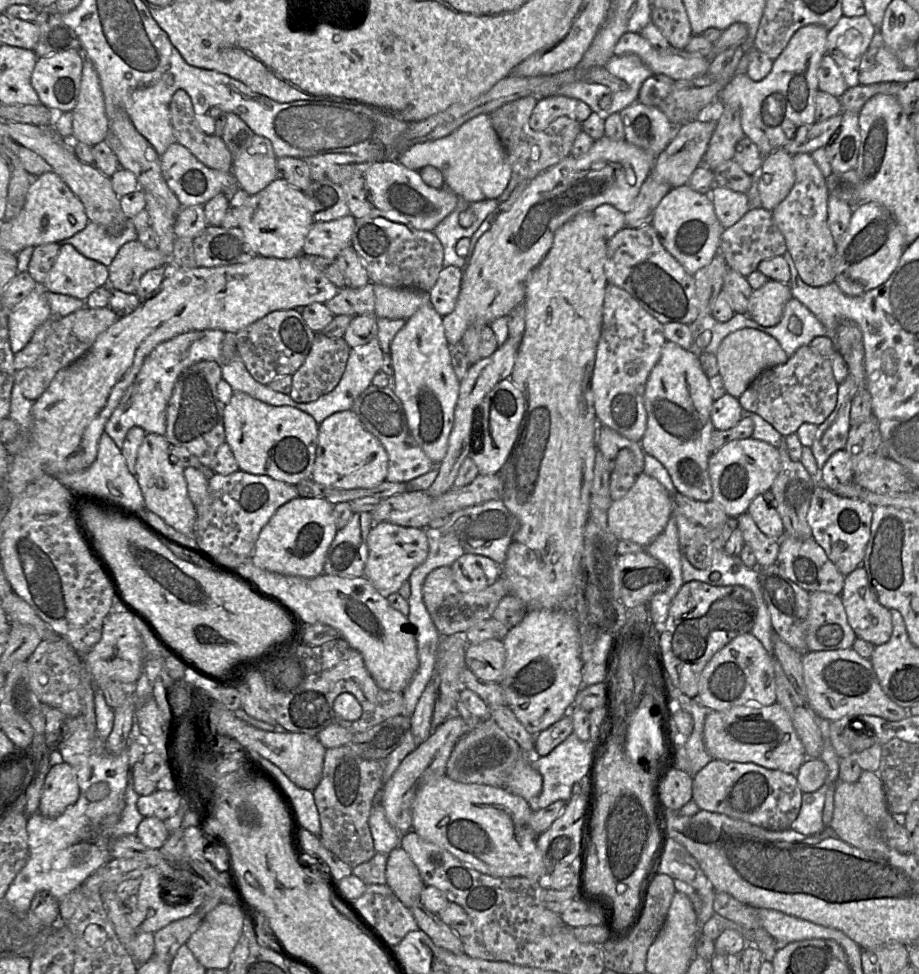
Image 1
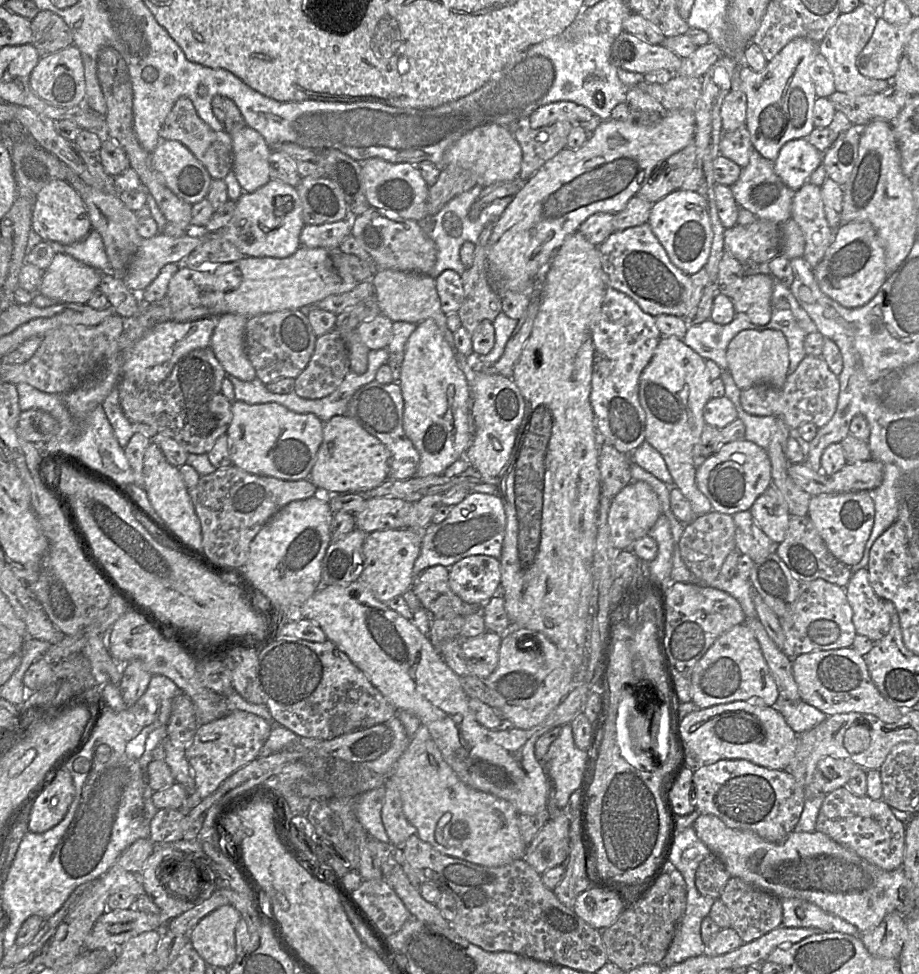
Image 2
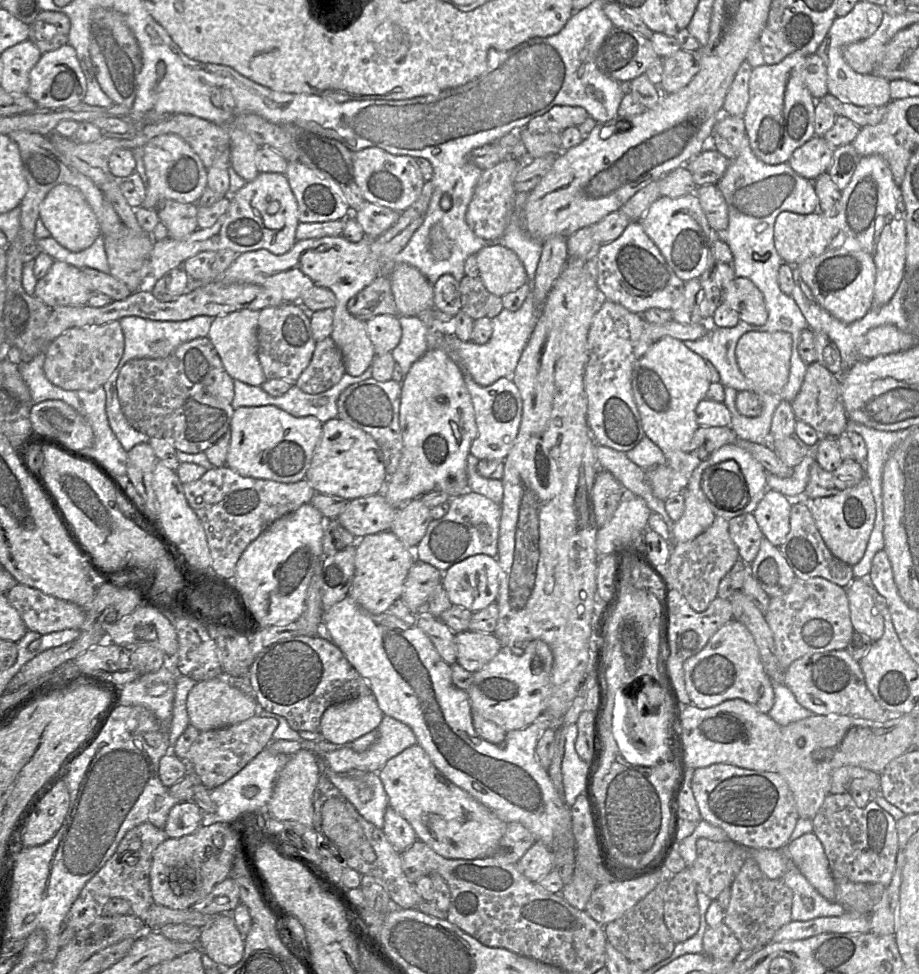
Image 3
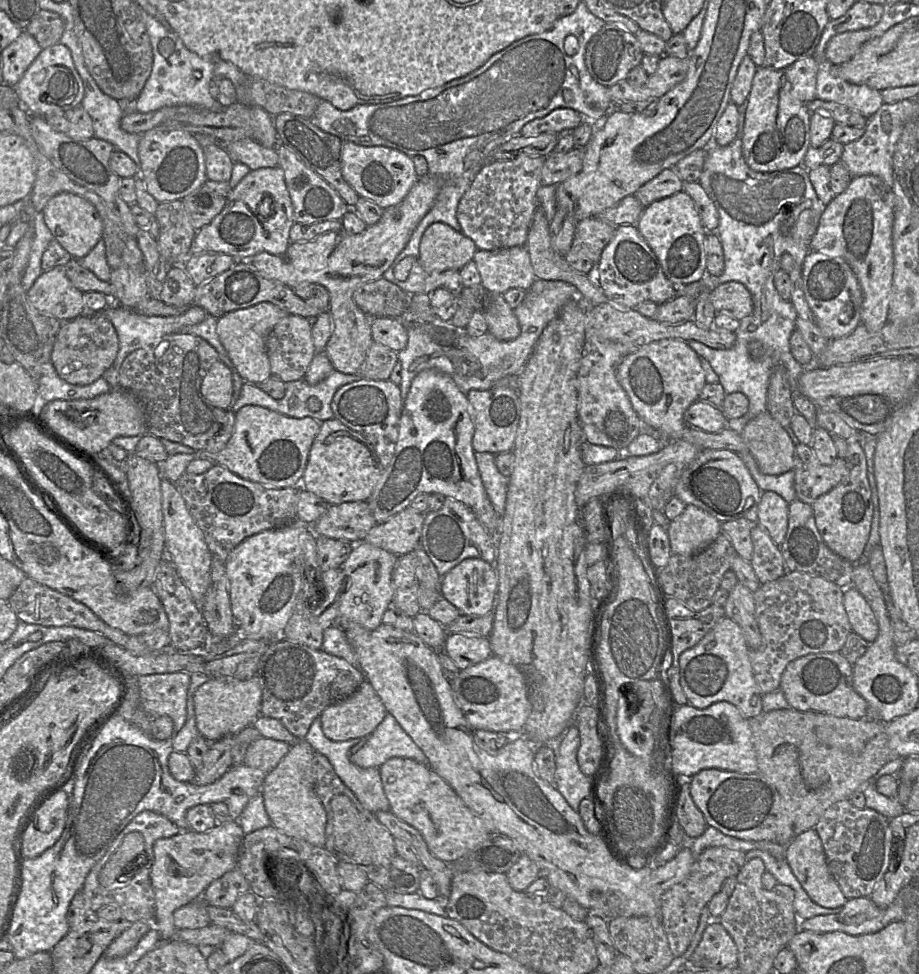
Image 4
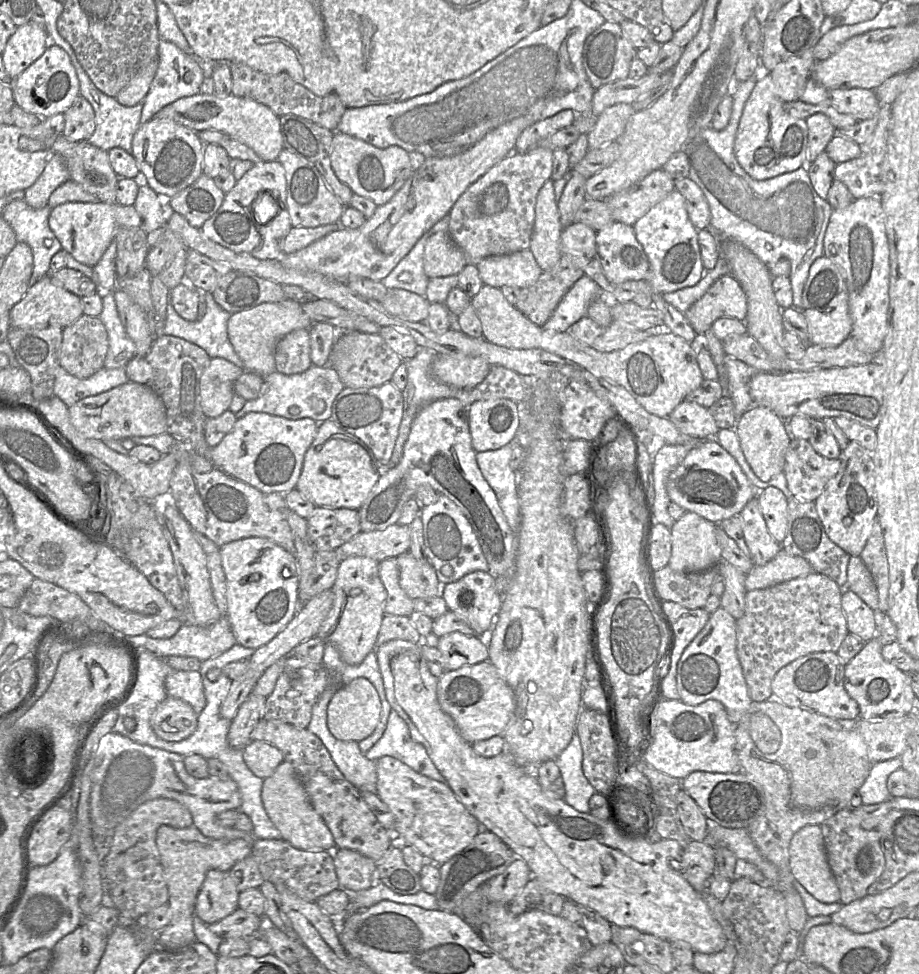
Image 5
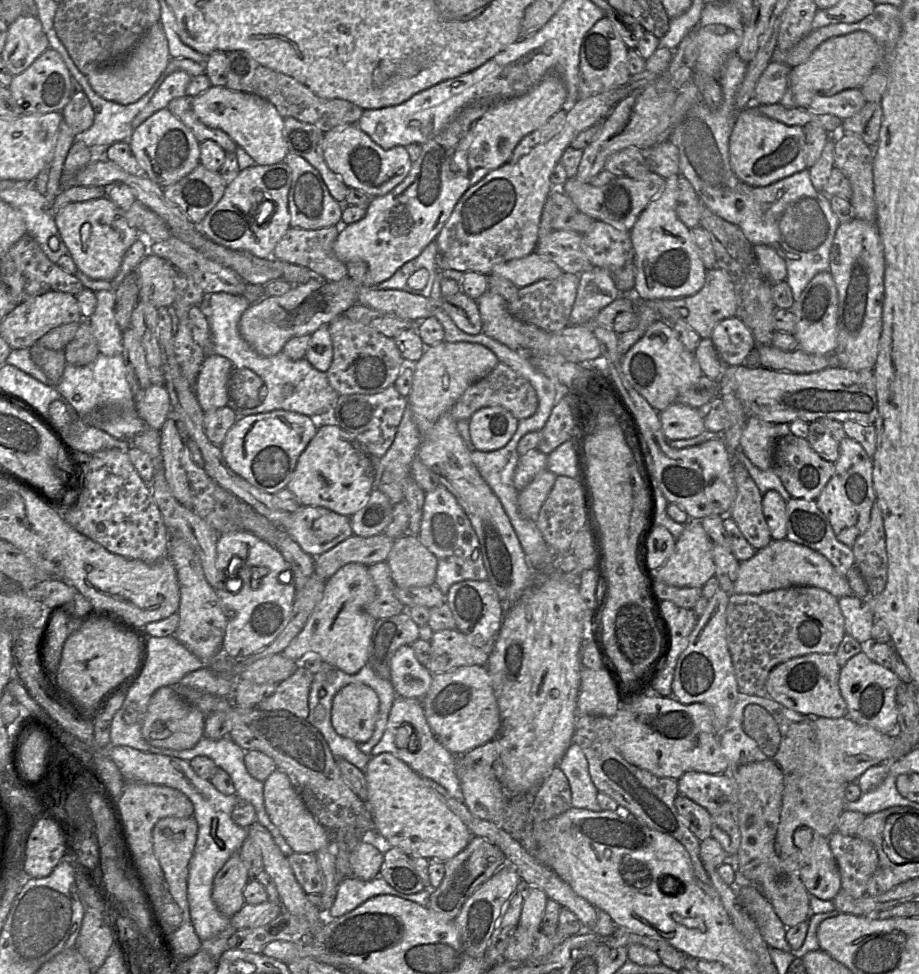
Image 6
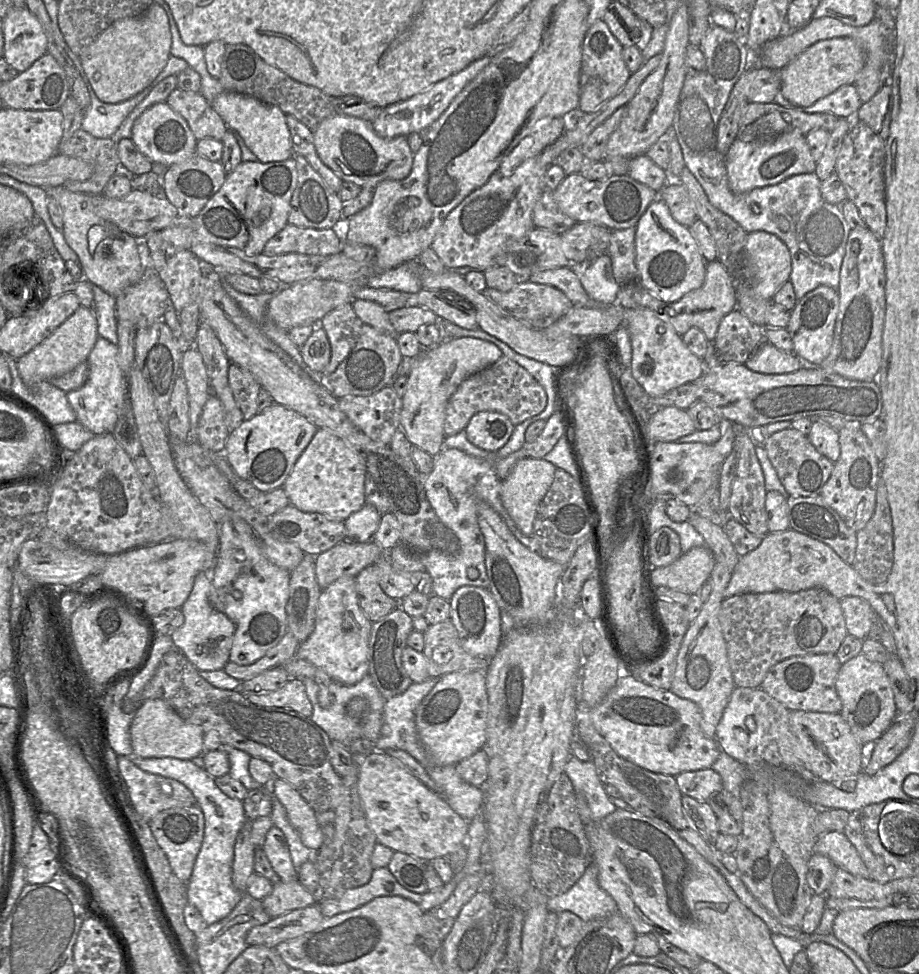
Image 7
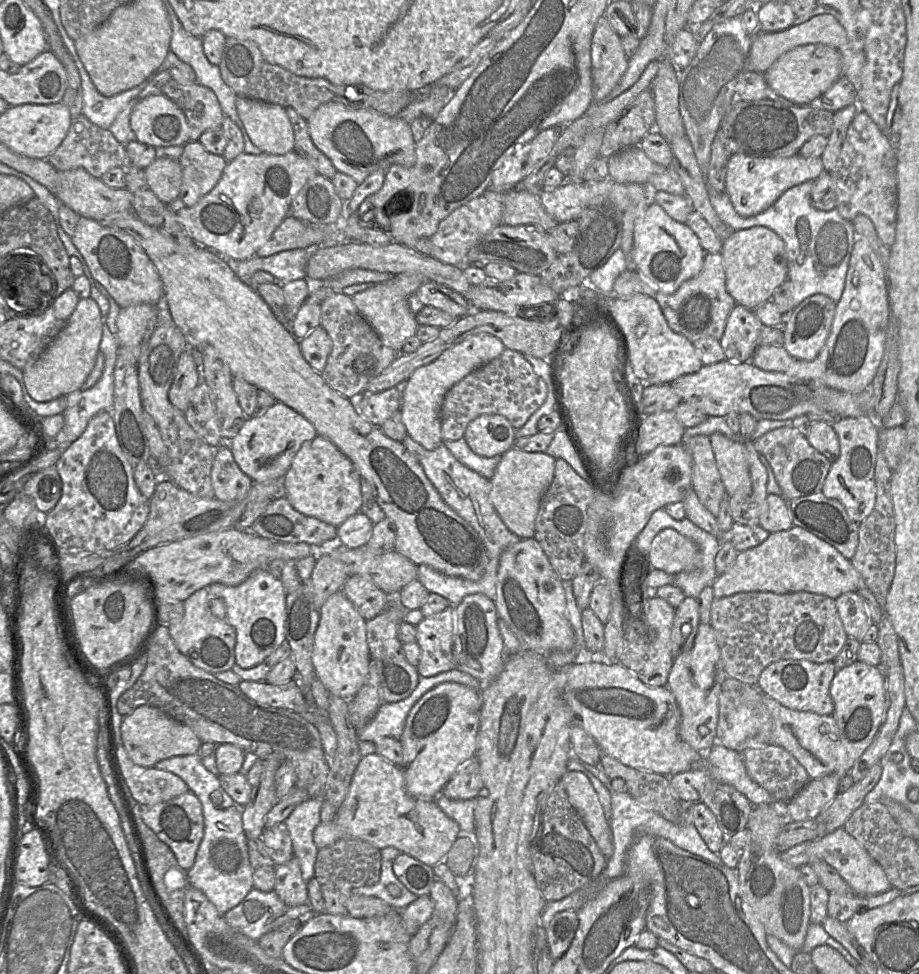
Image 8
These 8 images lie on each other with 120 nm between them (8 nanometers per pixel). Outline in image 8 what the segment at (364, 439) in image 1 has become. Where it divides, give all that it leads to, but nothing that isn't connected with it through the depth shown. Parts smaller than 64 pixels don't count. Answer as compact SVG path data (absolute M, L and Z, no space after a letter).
M317 435L302 444L282 479L282 494L298 512L315 517L338 528L348 517L360 511L361 476L350 459L328 438Z

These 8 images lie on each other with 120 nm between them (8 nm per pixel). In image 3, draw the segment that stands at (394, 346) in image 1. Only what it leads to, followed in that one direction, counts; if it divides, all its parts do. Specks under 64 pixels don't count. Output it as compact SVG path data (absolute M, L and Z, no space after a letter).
M429 350L412 364L400 386L399 424L403 449L396 471L387 478L381 492L386 501L398 509L409 501L433 491L446 493L451 498L471 492L467 481L467 457L472 441L477 436L477 426L472 400L461 367L443 350Z

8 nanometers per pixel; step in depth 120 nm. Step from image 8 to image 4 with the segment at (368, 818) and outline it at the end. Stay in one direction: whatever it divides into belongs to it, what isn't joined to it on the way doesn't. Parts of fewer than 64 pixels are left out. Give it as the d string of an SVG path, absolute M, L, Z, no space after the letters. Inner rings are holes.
M304 740L293 744L287 755L267 773L262 795L272 825L287 836L324 847L326 842L326 812L314 788L314 749ZM394 757L382 764L379 772L390 811L417 829L430 852L438 859L452 863L475 849L489 836L487 823L472 812L429 765L409 758Z

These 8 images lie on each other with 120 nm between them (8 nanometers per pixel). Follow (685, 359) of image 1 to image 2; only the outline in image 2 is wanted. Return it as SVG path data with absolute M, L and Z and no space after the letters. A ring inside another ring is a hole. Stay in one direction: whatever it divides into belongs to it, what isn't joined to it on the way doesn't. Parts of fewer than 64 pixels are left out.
M671 336L662 337L650 362L640 374L638 387L639 403L645 412L645 441L662 455L672 476L674 487L677 487L688 499L695 517L712 511L709 499L697 487L697 467L693 462L693 449L706 426L703 417L704 407L712 398L712 379L705 361L688 347L683 339ZM684 387L689 389L688 400L682 399L680 395Z

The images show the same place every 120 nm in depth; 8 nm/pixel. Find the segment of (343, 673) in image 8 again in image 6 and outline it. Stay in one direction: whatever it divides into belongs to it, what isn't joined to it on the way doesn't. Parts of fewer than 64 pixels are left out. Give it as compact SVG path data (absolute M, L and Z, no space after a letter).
M348 563L325 582L321 600L298 635L283 650L285 657L300 663L303 655L316 652L323 662L350 675L358 673L368 663L376 619L365 611L365 606L374 599L376 588L367 567L360 563Z

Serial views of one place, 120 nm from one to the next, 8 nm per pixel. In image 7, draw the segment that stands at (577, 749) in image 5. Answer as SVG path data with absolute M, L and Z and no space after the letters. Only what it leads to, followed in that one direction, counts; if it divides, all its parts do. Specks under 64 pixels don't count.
M571 755L564 772L572 782L576 794L582 794L587 801L593 820L600 820L616 810L599 780L596 767L591 760L581 761Z

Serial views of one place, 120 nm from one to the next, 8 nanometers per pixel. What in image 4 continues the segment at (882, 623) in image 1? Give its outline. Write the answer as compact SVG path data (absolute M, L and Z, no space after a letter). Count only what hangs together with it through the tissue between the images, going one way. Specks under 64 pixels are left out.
M849 586L843 603L852 631L868 643L874 642L878 635L878 622L863 595L854 586Z

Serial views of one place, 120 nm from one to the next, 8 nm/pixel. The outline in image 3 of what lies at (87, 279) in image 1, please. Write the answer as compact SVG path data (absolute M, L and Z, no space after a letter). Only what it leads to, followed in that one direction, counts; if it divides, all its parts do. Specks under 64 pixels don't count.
M55 260L46 275L37 281L34 296L53 309L84 306L92 292L80 268Z

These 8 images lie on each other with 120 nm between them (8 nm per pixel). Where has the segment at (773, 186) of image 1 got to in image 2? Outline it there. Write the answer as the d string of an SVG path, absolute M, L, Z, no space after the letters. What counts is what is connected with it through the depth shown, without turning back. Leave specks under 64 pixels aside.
M795 139L783 145L773 165L781 180L789 188L797 191L822 162L823 153L807 139Z

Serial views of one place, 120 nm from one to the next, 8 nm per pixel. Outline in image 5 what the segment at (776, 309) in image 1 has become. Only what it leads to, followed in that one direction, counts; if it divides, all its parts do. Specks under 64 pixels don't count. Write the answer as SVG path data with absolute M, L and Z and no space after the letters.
M724 275L718 278L684 314L694 331L704 334L722 317L744 321L747 314L746 295L732 275Z

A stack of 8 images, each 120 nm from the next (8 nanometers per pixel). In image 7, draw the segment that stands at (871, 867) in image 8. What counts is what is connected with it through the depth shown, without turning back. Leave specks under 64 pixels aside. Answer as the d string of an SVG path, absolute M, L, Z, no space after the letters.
M832 831L818 837L813 846L813 853L828 857L837 868L855 876L870 879L865 863L846 837L844 831Z

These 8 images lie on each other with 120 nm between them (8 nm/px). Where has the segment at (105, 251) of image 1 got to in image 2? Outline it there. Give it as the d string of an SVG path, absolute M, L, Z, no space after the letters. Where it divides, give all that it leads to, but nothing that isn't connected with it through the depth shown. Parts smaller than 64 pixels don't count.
M94 229L82 240L73 244L64 245L54 241L50 241L49 244L55 254L66 253L99 271L109 271L109 261L102 238Z

